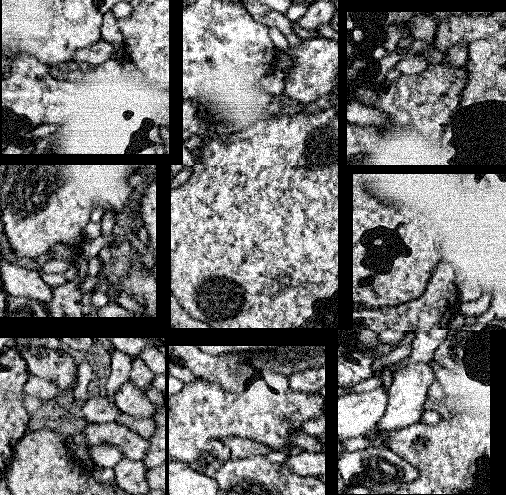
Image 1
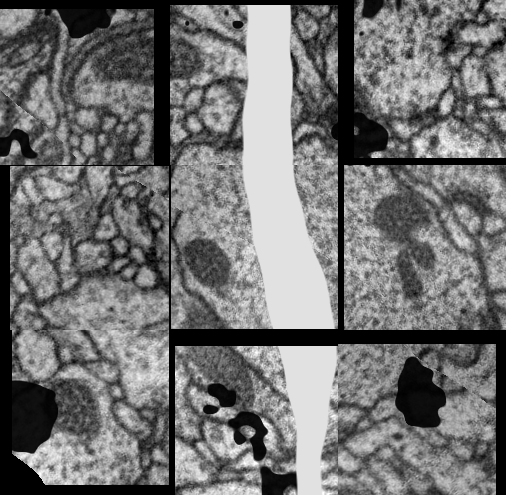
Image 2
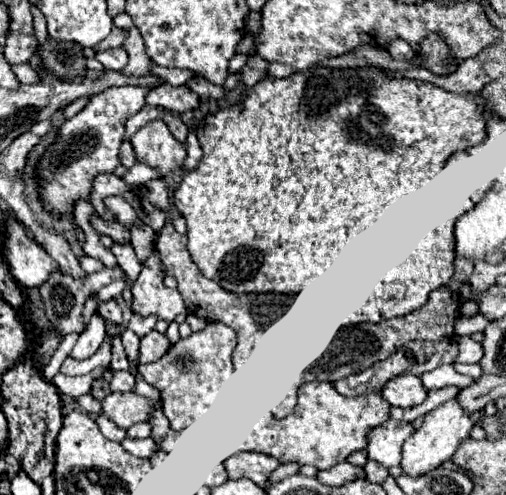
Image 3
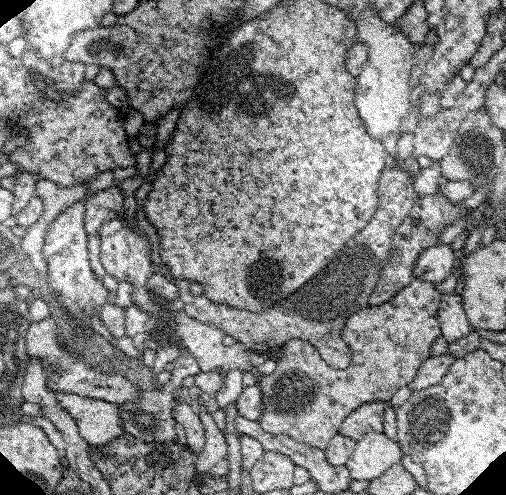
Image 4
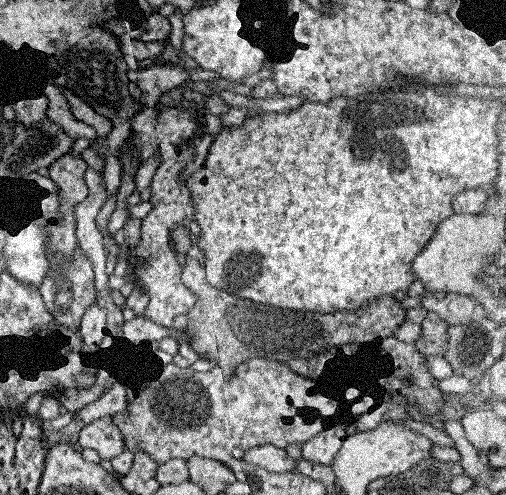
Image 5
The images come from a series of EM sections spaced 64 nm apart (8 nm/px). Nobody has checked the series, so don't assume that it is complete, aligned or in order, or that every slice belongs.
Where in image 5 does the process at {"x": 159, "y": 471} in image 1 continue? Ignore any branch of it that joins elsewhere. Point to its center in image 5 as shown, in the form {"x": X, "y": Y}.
{"x": 209, "y": 473}

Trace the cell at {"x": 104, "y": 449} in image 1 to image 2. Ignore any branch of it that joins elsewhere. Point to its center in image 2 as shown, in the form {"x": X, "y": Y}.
{"x": 18, "y": 281}

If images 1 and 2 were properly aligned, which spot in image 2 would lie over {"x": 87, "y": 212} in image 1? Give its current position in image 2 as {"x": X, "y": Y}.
{"x": 131, "y": 117}

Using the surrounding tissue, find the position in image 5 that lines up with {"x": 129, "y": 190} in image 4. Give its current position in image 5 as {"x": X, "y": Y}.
{"x": 218, "y": 112}

